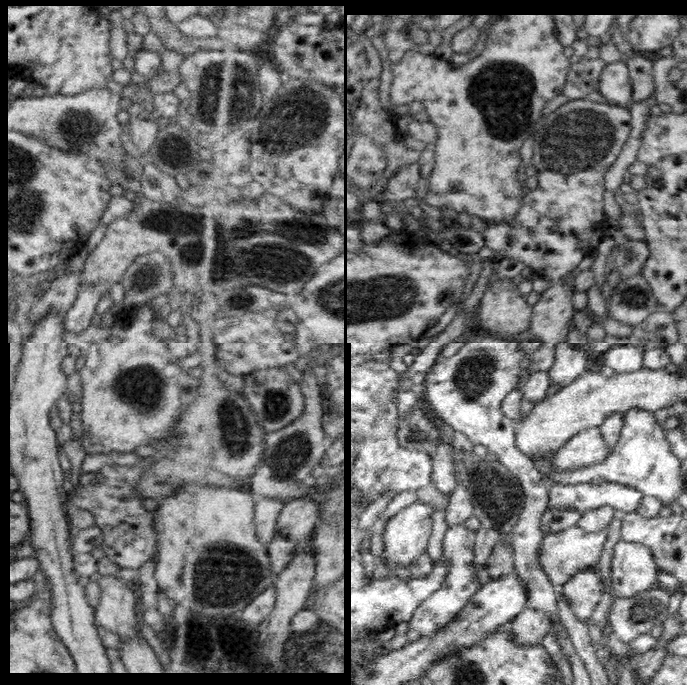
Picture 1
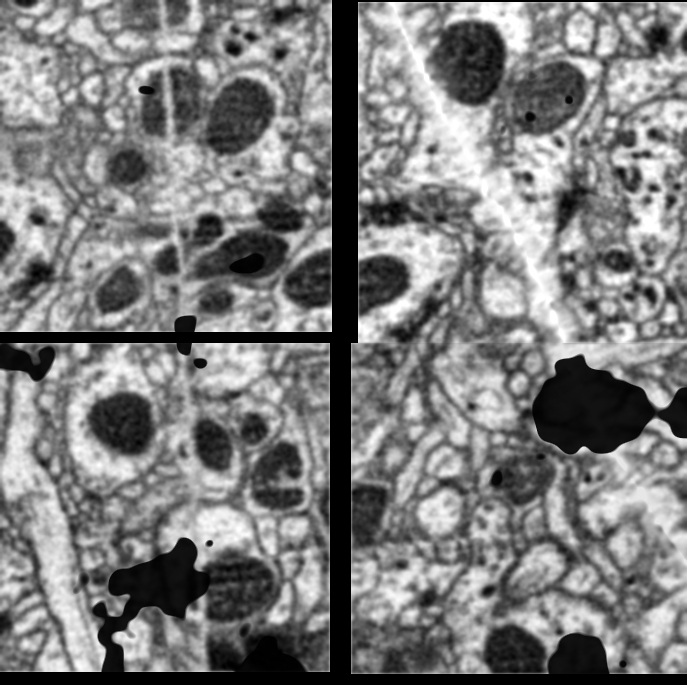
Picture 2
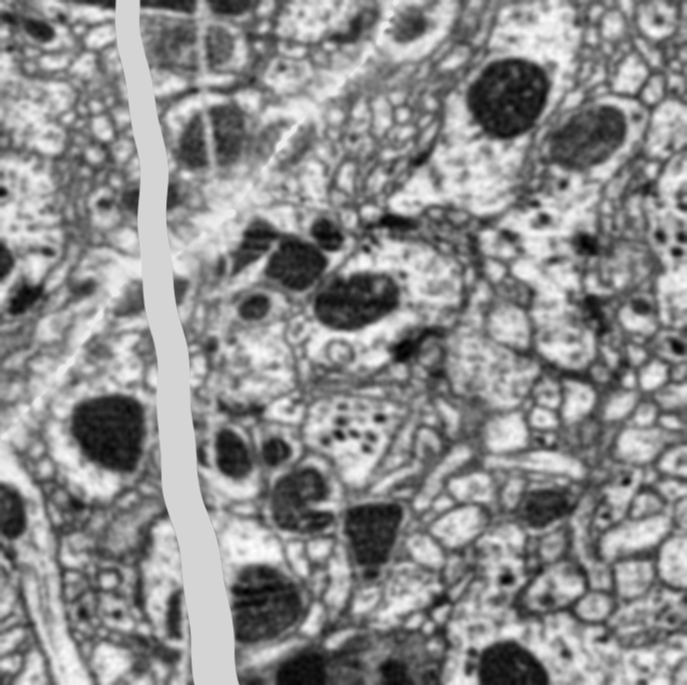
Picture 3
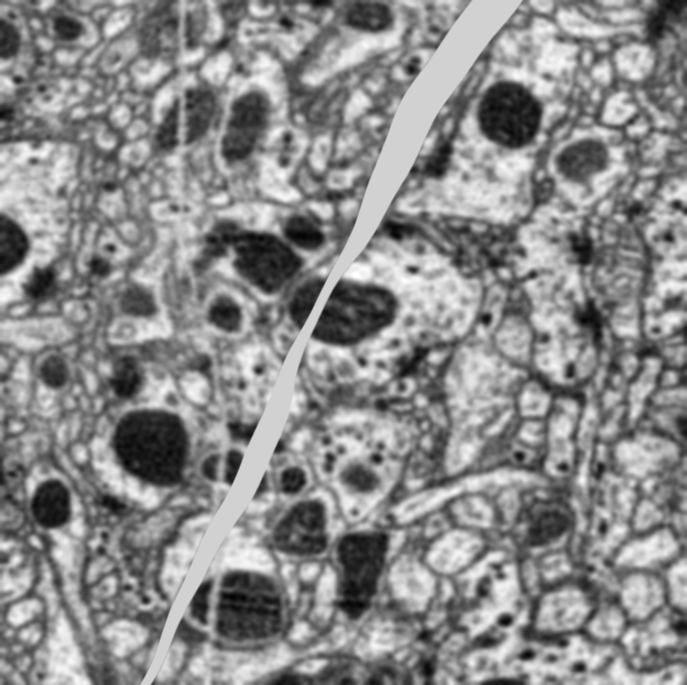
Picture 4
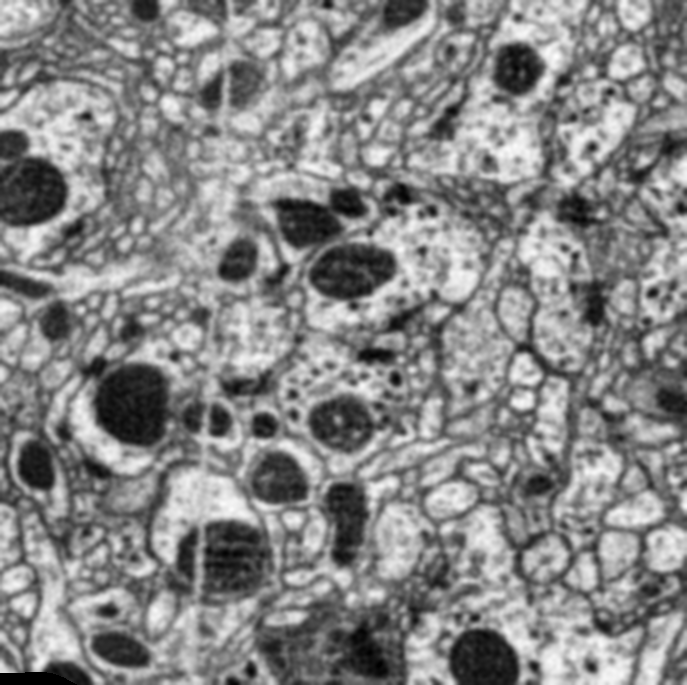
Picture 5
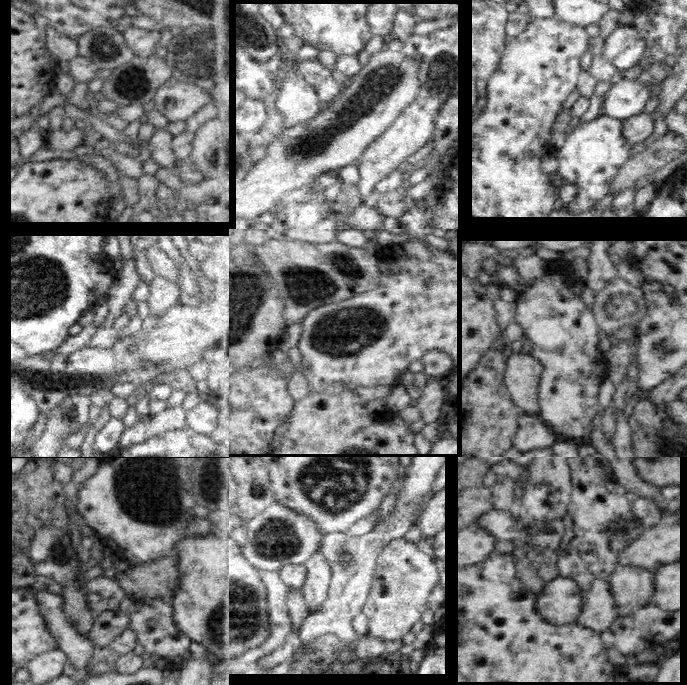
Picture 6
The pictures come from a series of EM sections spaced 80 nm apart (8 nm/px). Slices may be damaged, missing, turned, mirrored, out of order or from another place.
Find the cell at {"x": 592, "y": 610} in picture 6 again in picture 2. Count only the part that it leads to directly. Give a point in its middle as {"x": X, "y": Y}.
{"x": 585, "y": 577}

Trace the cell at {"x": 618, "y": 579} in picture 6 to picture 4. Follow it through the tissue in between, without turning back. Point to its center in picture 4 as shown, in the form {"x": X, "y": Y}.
{"x": 643, "y": 594}

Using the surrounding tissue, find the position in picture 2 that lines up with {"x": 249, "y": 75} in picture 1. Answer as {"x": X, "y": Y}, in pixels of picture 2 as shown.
{"x": 189, "y": 77}

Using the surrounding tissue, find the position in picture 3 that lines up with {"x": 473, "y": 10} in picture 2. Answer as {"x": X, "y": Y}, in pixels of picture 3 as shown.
{"x": 516, "y": 48}

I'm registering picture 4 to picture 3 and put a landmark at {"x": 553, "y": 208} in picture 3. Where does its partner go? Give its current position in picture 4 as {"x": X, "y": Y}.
{"x": 554, "y": 222}

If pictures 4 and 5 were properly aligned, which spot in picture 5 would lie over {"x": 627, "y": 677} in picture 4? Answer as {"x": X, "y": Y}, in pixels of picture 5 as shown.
{"x": 593, "y": 636}

